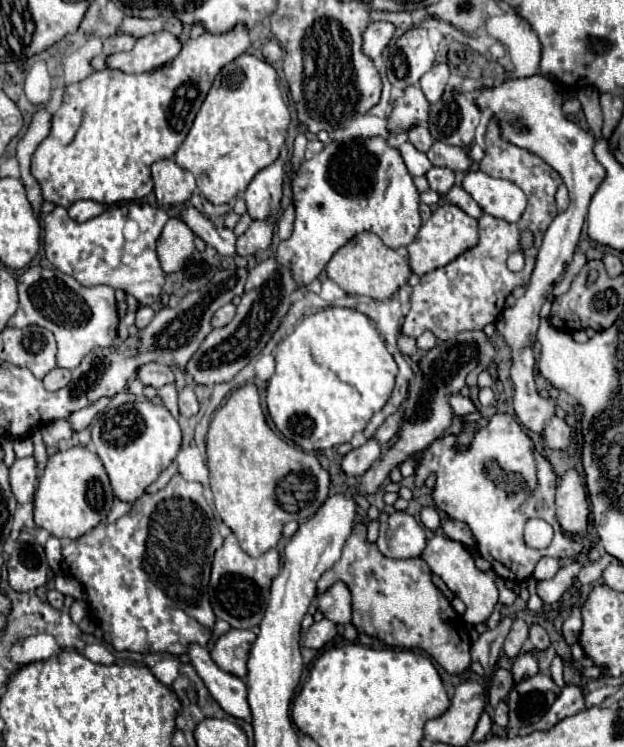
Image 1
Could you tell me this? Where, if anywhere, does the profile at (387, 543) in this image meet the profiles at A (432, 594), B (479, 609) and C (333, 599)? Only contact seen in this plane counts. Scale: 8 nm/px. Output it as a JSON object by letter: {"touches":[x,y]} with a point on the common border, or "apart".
{"A":{"touches":[393,557]},"B":{"touches":[423,548]},"C":"apart"}

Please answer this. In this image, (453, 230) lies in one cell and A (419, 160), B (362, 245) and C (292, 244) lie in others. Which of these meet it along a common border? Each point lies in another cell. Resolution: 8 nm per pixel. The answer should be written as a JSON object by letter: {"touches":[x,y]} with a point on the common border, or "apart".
{"A":"apart","B":{"touches":[408,263]},"C":{"touches":[414,237]}}

